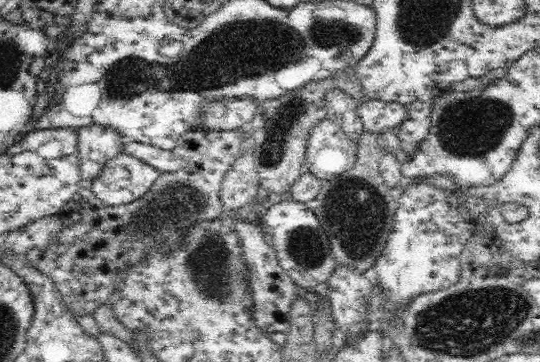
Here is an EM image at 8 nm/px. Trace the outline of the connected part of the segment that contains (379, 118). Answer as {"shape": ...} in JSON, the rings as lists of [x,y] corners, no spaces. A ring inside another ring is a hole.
{"shape":[[[365,99],[358,104],[357,113],[365,131],[384,133],[400,126],[407,116],[407,109],[399,102]]]}

